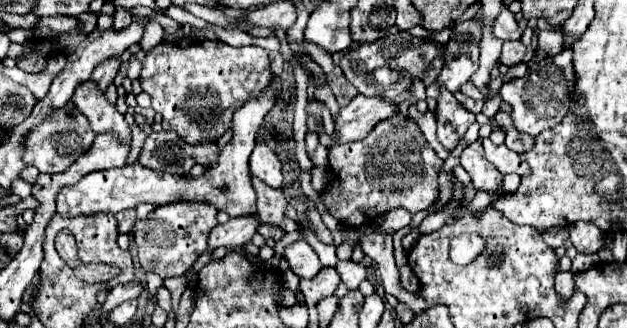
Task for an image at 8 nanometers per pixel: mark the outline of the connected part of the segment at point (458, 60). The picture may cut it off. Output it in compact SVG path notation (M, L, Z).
M473 19L453 25L453 35L445 47L445 67L437 81L427 87L427 99L439 99L439 85L457 93L461 85L471 79L479 65L479 39L481 31L477 31L477 23L473 23Z

